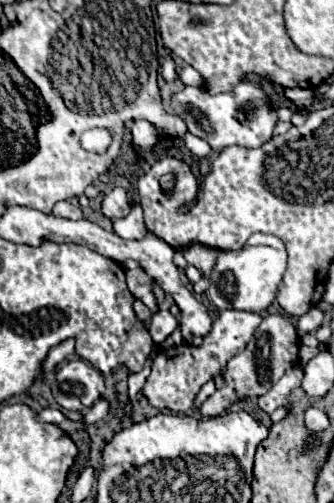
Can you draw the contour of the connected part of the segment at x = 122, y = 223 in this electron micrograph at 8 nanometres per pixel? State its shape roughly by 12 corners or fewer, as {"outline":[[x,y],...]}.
{"outline":[[132,206],[126,218],[114,222],[114,232],[124,240],[140,240],[148,232],[142,206]]}

